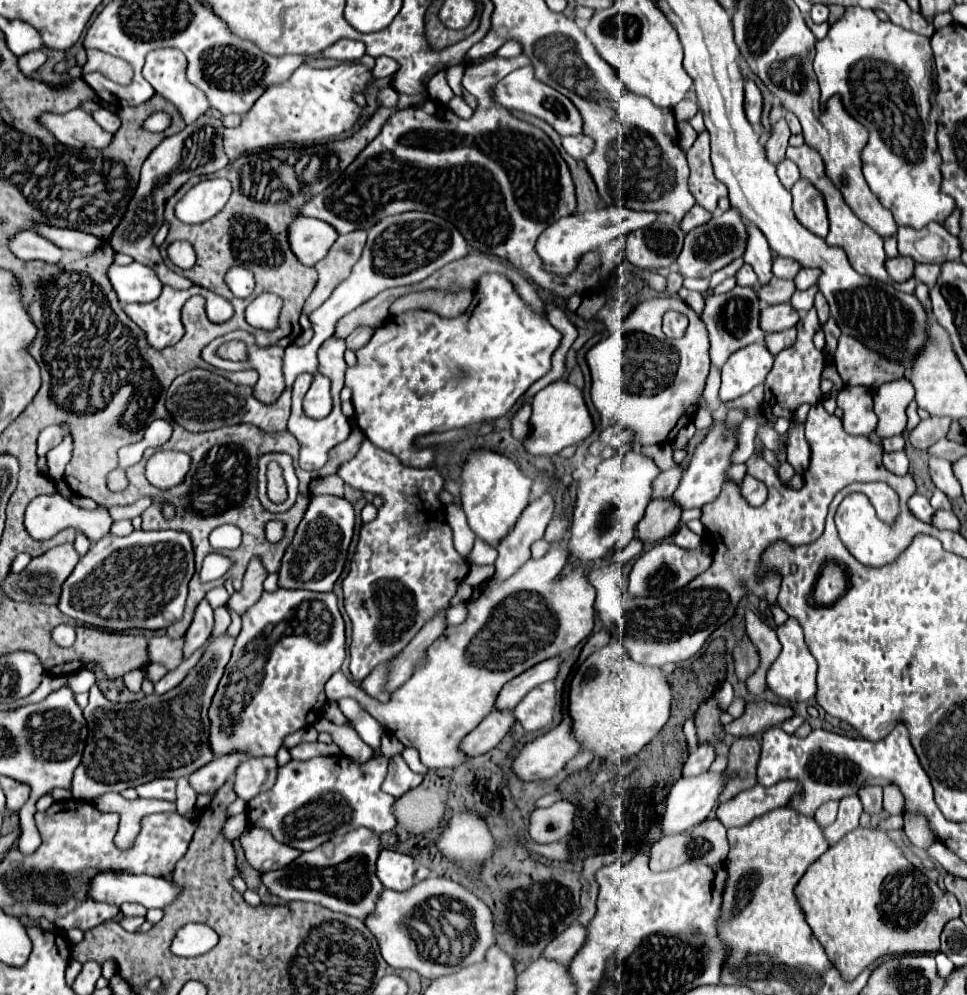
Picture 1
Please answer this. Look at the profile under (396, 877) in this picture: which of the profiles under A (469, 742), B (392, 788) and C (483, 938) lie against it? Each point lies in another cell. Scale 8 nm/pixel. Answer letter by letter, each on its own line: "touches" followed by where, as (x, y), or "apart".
A: apart
B: apart
C: touches (397, 890)

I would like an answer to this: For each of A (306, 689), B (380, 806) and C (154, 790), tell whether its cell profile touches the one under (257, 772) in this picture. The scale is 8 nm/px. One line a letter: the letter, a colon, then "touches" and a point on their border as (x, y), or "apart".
A: touches (261, 756)
B: touches (268, 789)
C: apart

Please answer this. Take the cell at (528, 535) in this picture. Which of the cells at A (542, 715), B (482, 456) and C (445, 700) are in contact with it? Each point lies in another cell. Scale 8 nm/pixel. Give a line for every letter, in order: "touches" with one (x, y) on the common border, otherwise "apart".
A: apart
B: touches (514, 522)
C: touches (512, 573)

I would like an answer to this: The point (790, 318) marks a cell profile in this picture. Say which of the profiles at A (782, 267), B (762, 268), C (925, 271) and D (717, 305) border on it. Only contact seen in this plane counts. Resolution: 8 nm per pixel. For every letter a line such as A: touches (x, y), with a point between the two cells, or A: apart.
A: apart
B: apart
C: apart
D: touches (759, 320)

